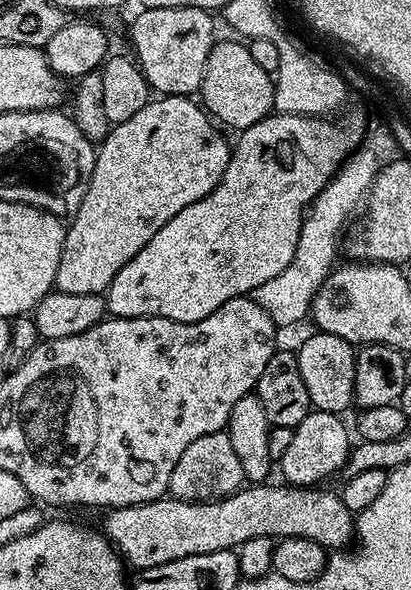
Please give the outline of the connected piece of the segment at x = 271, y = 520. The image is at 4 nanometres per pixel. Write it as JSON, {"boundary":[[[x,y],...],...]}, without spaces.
{"boundary":[[[245,485],[226,495],[224,499],[212,501],[186,501],[172,497],[153,499],[150,503],[137,503],[134,507],[114,507],[108,512],[103,526],[103,534],[114,547],[117,554],[130,568],[144,569],[163,565],[167,561],[179,561],[183,557],[191,557],[199,553],[215,553],[216,551],[232,551],[243,546],[251,537],[264,535],[286,539],[287,537],[303,537],[310,539],[326,549],[345,549],[355,539],[355,515],[349,511],[336,490],[301,488],[296,485]]]}

